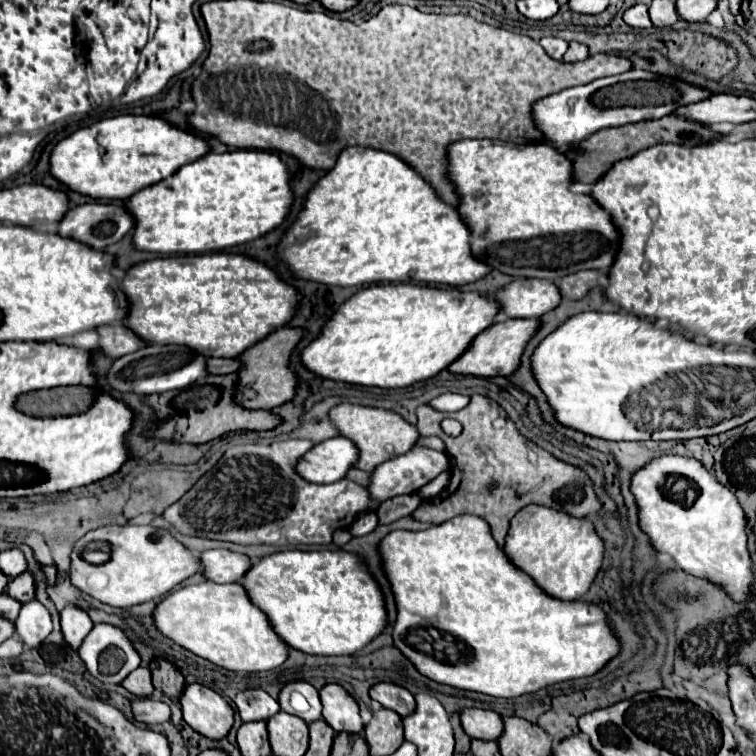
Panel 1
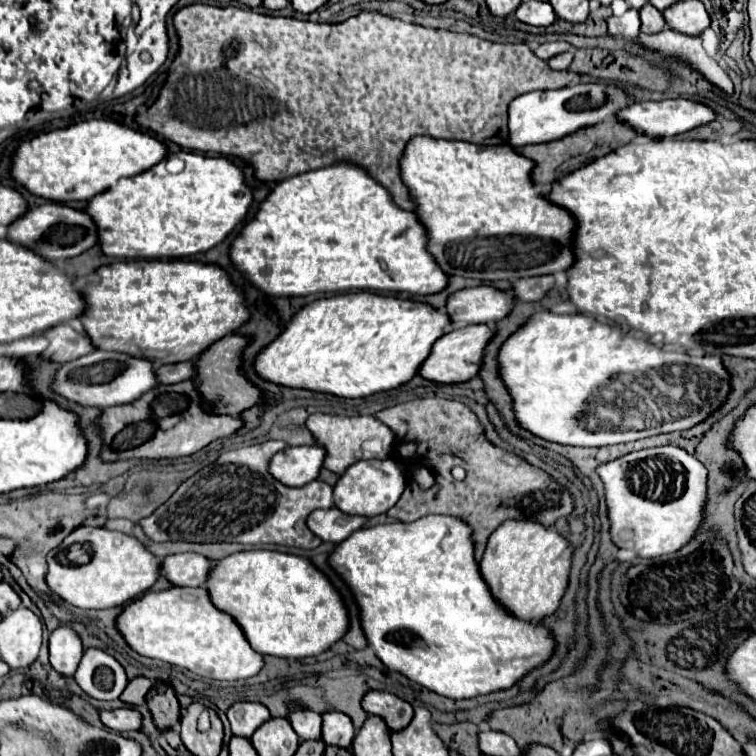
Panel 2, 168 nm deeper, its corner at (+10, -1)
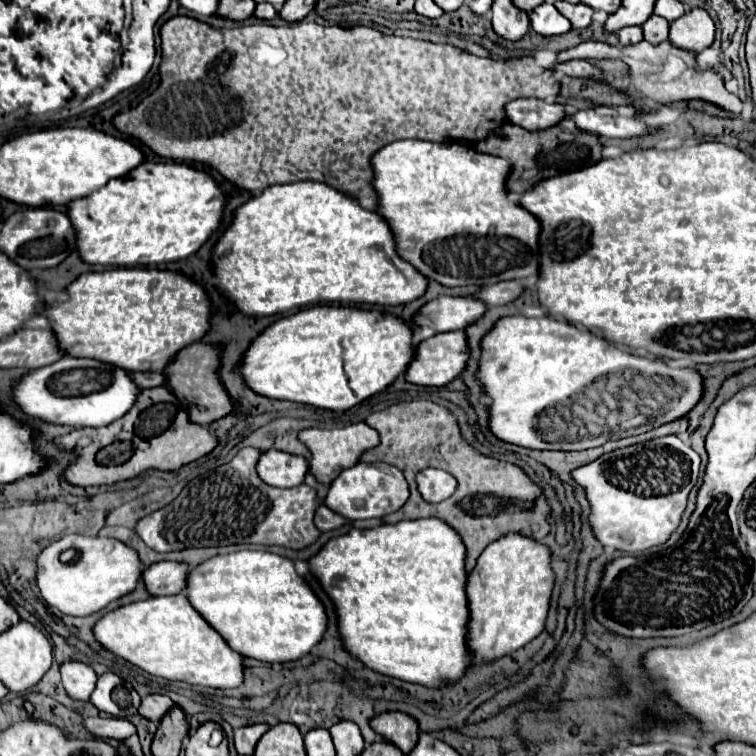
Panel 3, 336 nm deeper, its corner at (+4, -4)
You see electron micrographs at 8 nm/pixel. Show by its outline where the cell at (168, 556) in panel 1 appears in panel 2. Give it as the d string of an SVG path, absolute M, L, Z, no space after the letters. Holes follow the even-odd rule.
M80 527L72 531L60 547L48 555L48 587L60 595L70 605L80 609L110 609L134 601L138 595L146 593L160 575L162 559L150 553L136 537L110 531L106 527ZM72 543L88 543L92 559L86 565L64 565L60 553L64 553Z

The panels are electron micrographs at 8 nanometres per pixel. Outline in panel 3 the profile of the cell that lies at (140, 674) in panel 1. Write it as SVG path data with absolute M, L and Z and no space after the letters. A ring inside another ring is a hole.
M150 694L146 698L142 698L142 706L140 706L140 716L146 720L154 720L160 722L160 718L174 708L174 702L168 696L162 694Z

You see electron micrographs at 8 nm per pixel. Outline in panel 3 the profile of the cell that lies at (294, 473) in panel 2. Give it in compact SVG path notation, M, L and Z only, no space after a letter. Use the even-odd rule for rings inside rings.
M266 450L258 458L256 472L262 482L276 488L294 488L304 482L308 462L302 456L290 456L280 450Z

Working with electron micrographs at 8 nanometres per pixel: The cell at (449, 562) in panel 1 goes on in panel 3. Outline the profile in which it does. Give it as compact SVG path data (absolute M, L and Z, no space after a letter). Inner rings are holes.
M420 518L368 530L352 528L342 536L330 538L308 564L312 576L336 608L338 634L346 652L378 674L436 688L438 680L462 678L472 662L470 650L466 648L468 606L464 558L466 548L450 526L438 518Z

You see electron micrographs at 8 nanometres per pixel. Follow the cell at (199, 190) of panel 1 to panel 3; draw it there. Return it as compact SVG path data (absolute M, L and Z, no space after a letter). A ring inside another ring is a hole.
M144 162L90 196L72 200L66 214L78 232L78 254L84 262L102 266L152 266L194 254L220 226L224 202L224 192L210 174L178 162Z

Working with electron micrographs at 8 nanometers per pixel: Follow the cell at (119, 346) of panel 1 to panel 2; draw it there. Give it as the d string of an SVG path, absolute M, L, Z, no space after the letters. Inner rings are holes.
M67 323L48 329L48 333L44 333L44 337L50 341L50 345L42 353L42 357L50 359L50 361L64 363L64 361L72 361L76 357L96 351L96 347L92 345L90 337L84 331L76 331Z

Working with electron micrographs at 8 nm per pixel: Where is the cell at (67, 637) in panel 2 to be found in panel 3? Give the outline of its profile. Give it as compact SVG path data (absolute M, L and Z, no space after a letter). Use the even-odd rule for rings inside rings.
M66 662L60 666L60 672L68 696L80 702L90 700L90 692L94 692L94 684L96 684L96 674L90 666L82 662Z

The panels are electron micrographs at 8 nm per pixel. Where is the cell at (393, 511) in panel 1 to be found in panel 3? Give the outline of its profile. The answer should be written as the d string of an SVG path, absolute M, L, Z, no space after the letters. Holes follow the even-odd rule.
M320 506L318 512L314 514L314 522L316 522L316 528L318 528L318 530L326 532L326 530L334 530L334 528L346 524L346 518L342 518L340 514L332 512L332 510L326 508L326 506Z

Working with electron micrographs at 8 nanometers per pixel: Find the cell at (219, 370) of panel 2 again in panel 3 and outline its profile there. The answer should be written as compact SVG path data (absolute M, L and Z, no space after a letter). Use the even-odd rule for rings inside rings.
M194 342L186 348L182 348L182 352L178 352L178 356L174 356L174 360L170 360L170 364L164 368L164 376L166 376L166 388L170 388L170 392L174 392L174 396L178 396L180 404L186 408L190 422L200 424L200 426L208 426L210 422L226 416L232 412L234 408L234 400L228 396L228 392L224 390L216 370L220 366L220 358L218 358L220 348L214 344L206 344L206 342Z

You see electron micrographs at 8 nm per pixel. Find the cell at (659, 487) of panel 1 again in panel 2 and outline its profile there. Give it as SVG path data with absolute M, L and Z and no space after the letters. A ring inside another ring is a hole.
M664 445L628 453L598 467L598 475L606 487L612 541L620 549L632 549L646 559L676 553L694 541L706 519L708 471L680 447Z

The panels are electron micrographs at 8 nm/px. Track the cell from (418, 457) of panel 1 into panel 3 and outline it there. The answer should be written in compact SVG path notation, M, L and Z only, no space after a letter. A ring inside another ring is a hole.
M358 462L356 466L336 476L324 498L324 506L328 506L332 512L348 520L364 520L364 518L382 518L386 514L392 514L400 510L406 500L408 500L408 484L396 466L384 462L380 464Z

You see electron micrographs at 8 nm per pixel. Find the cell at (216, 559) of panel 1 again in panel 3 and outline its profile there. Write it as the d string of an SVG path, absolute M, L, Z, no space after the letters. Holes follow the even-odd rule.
M156 562L142 570L142 584L152 596L172 596L186 588L188 564L182 562Z

